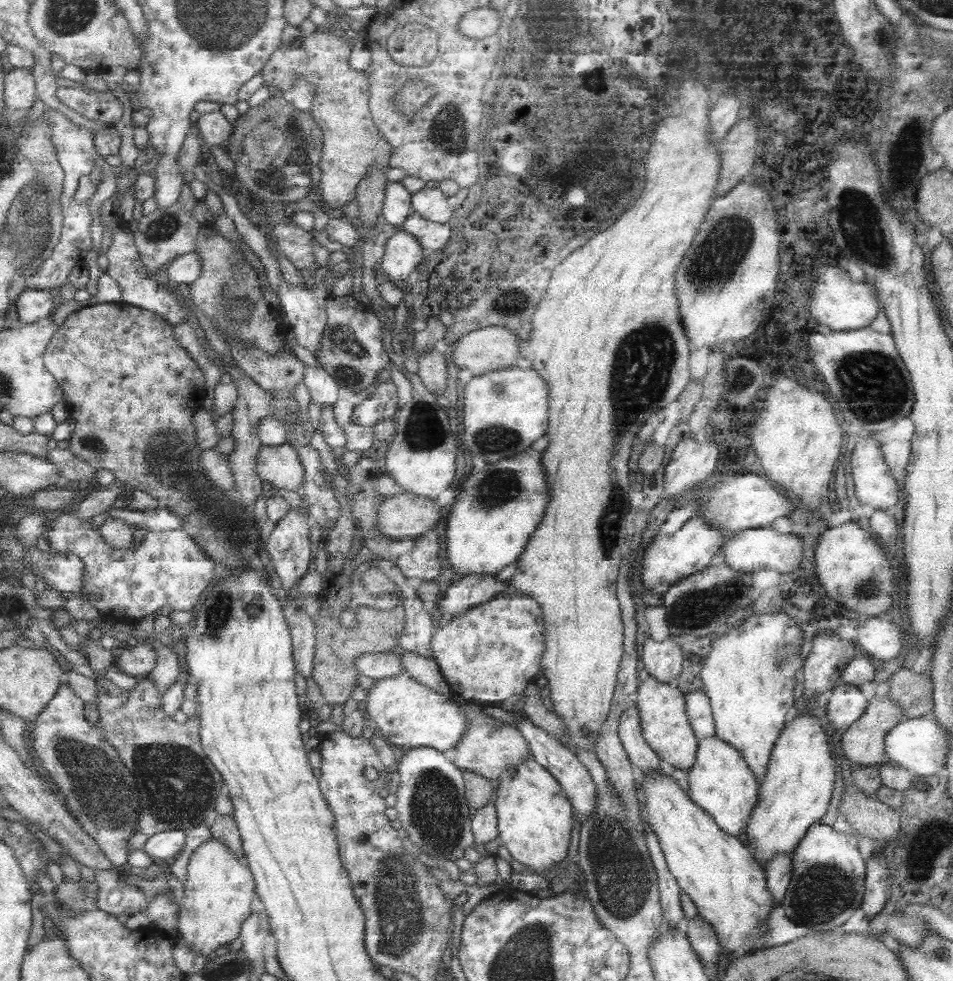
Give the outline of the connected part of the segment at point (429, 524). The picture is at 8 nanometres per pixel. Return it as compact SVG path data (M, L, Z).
M404 491L387 498L379 510L379 530L393 540L417 539L436 528L442 508L436 500Z

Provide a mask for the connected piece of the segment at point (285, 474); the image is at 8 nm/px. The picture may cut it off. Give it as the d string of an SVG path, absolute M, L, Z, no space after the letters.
M293 444L262 447L259 464L260 476L277 489L298 492L306 482L304 460Z

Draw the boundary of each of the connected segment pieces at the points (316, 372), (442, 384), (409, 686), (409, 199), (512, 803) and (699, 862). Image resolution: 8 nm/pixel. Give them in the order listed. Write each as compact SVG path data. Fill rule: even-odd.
M306 365L305 384L309 389L313 402L335 405L339 400L341 384L337 378L322 365Z
M436 348L424 352L422 358L419 358L418 373L432 392L443 394L448 386L448 376L452 375L448 372L448 358Z
M366 653L357 658L357 668L361 674L375 680L375 685L368 690L366 713L376 732L388 744L406 751L436 748L448 753L456 749L458 742L464 738L464 732L469 730L470 722L462 712L463 708L452 697L404 672L402 654Z
M403 181L389 184L383 214L391 226L404 225L410 215L414 213L413 198L414 193Z
M526 758L518 768L516 774L500 779L500 784L495 788L494 807L497 815L498 838L502 840L504 848L510 852L510 856L516 862L528 866L545 876L552 876L549 870L551 866L565 859L572 837L572 824L574 812L568 798L562 793L562 787L558 785L556 778L532 758Z
M635 706L625 710L618 725L618 736L629 762L636 770L639 779L642 780L640 797L644 798L642 800L644 804L641 804L641 818L650 825L654 835L658 838L668 870L675 876L682 890L681 906L686 920L699 914L714 929L724 950L734 952L736 955L742 954L739 949L744 946L749 948L745 954L768 947L765 945L763 934L767 931L768 917L774 910L774 897L768 890L763 865L757 861L757 858L754 858L749 846L742 843L741 838L729 836L721 830L703 808L690 800L688 794L678 786L670 773L662 772L660 758L642 736L639 712Z

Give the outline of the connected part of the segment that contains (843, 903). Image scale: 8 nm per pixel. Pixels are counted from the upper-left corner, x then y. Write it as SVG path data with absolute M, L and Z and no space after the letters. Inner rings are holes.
M815 823L791 857L792 880L782 898L781 908L796 924L812 930L832 931L860 907L868 921L885 908L888 901L886 866L880 862L878 854L868 860L862 859L854 832L838 833L830 826Z

